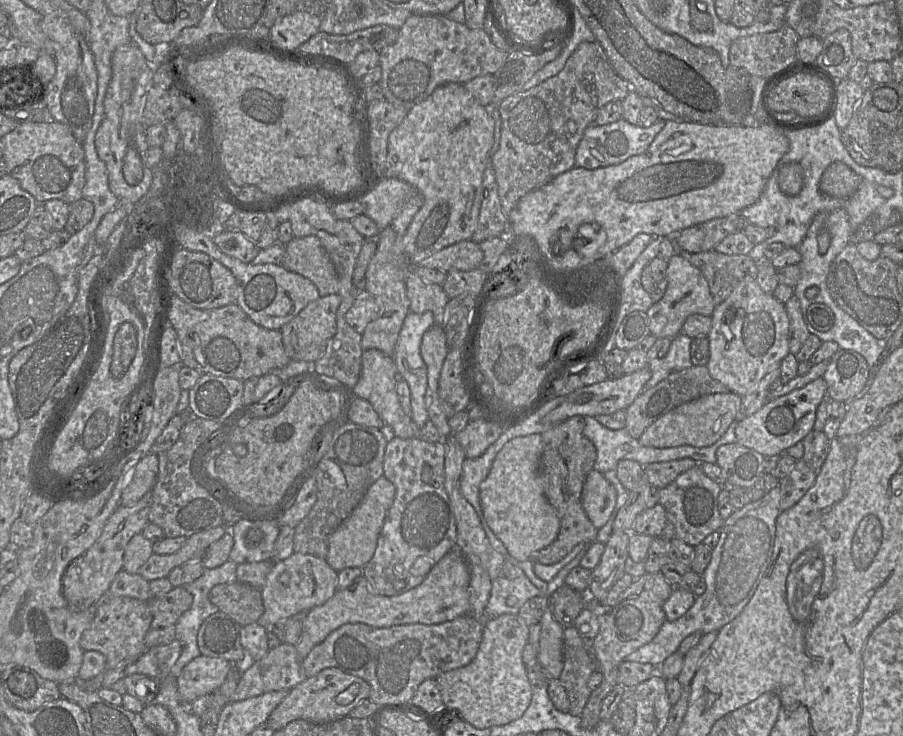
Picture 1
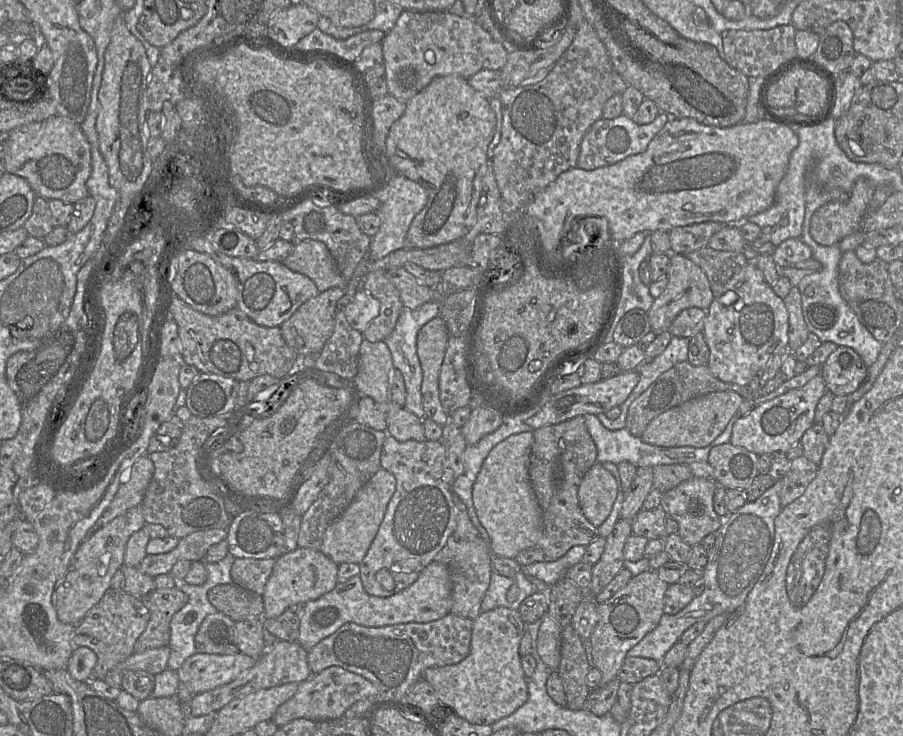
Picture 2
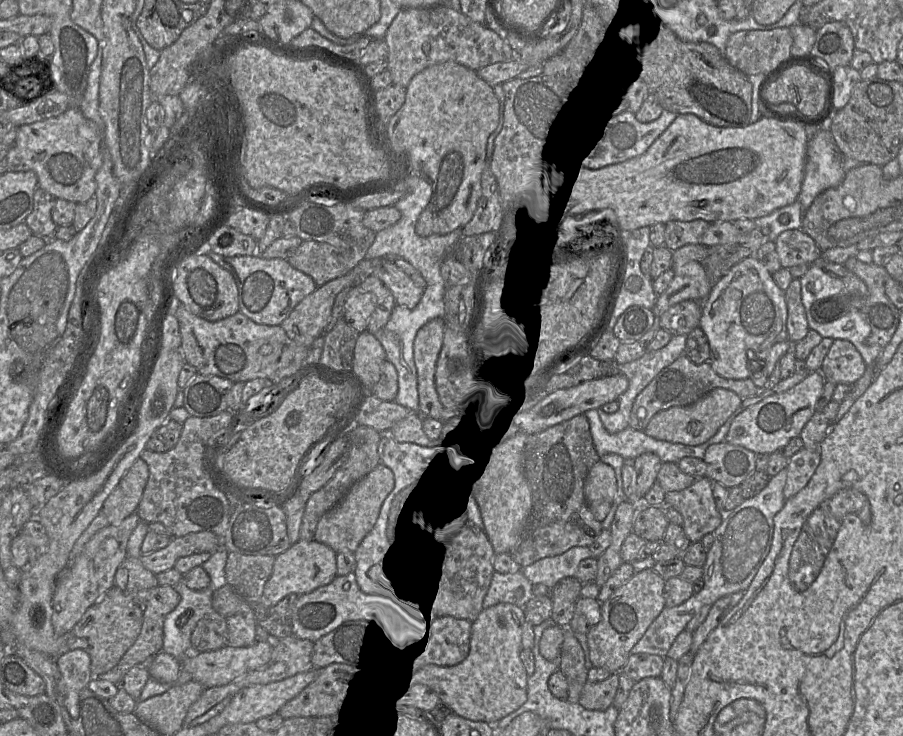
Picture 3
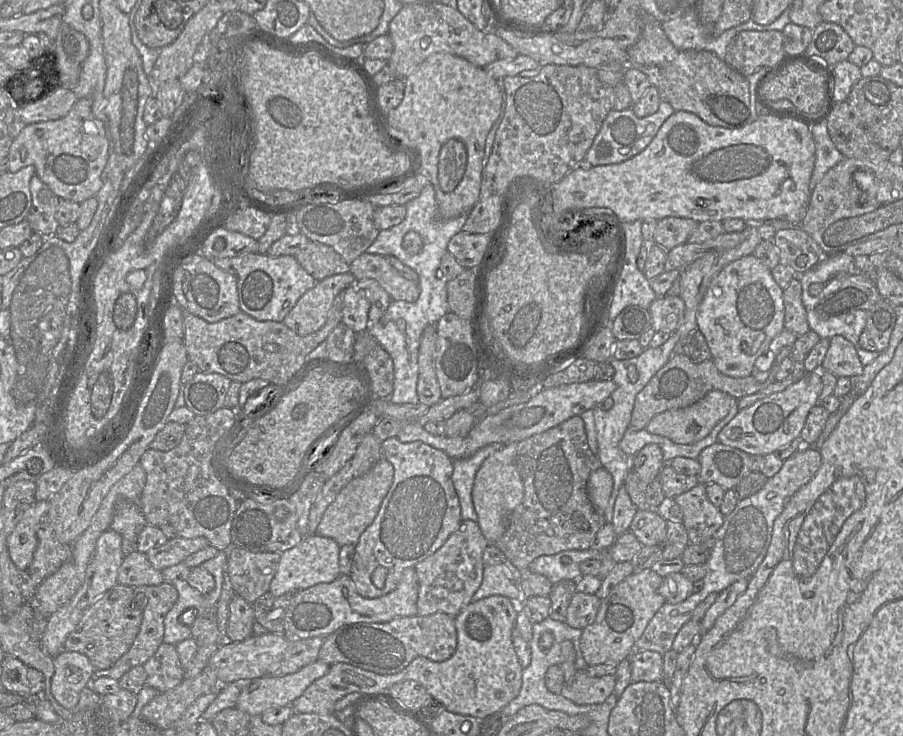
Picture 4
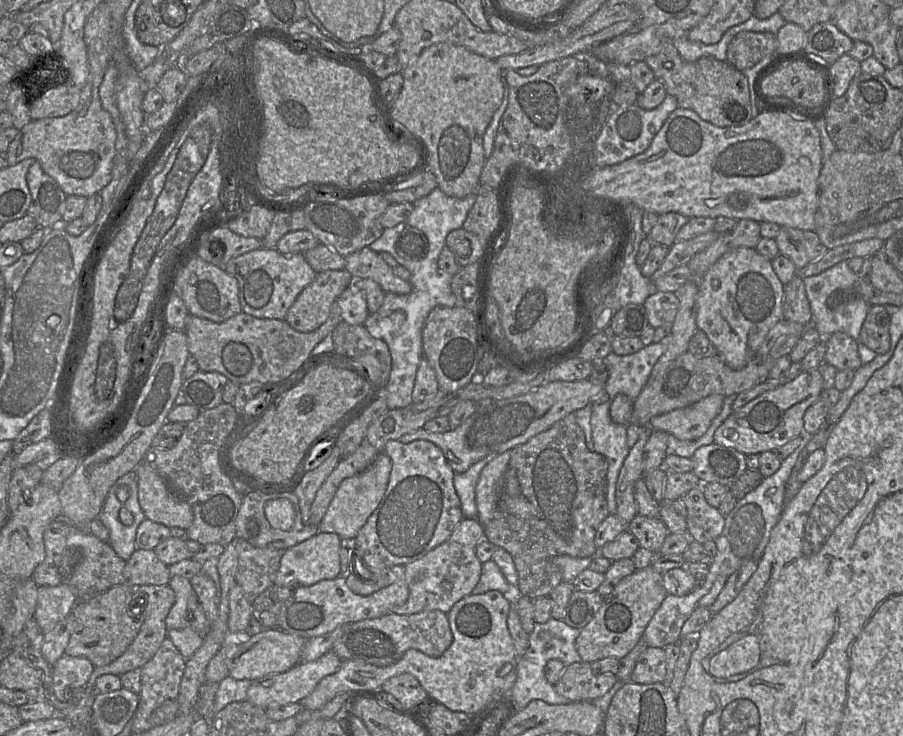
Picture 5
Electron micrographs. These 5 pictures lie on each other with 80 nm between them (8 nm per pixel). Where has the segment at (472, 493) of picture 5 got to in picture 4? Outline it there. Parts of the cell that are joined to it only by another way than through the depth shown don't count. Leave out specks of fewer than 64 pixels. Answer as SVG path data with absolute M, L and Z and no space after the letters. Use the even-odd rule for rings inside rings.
M492 443L469 457L453 460L452 482L459 497L462 520L472 520L478 523L478 516L472 501L476 473L489 456L504 446L502 443Z

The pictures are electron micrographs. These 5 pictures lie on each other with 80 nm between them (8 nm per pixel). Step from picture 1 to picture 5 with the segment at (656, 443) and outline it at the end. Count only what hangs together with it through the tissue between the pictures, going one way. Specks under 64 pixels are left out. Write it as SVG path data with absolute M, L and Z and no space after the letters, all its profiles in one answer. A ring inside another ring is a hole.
M711 394L690 406L653 417L649 426L653 430L672 434L679 440L698 439L721 412L724 398L721 394Z

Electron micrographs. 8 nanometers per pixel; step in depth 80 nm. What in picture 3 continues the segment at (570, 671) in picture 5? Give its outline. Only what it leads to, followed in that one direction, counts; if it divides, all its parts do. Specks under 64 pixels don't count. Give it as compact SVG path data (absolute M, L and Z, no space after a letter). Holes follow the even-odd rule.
M612 673L600 682L587 681L581 692L579 704L588 710L606 710L613 704L618 685L618 673Z

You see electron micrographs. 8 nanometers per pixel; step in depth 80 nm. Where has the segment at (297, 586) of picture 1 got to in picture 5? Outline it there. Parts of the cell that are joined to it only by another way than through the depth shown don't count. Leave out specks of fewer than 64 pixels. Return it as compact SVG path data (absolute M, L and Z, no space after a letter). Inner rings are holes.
M317 532L310 538L286 550L274 578L277 586L310 586L341 575L340 547L342 539L335 533Z

